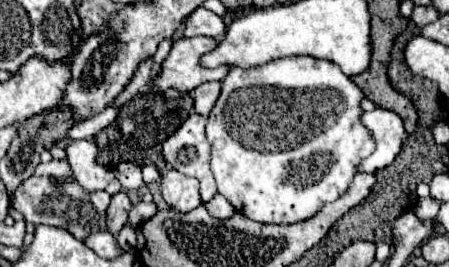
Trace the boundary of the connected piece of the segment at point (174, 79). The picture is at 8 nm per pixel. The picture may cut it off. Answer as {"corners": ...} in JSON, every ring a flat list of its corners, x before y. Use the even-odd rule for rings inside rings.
{"corners":[[193,37,193,39,179,39,173,43,169,57,163,63,161,75,155,79,153,89,155,91,167,91,169,87,189,93,201,83,207,81,221,81,229,67,217,67,217,69,207,69,199,61,205,53,213,51,219,43,211,37]]}

